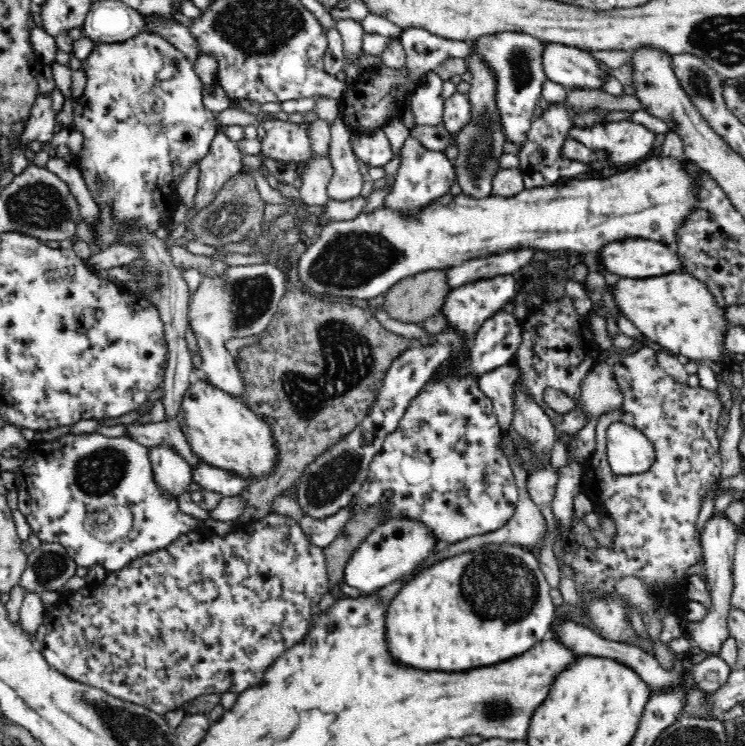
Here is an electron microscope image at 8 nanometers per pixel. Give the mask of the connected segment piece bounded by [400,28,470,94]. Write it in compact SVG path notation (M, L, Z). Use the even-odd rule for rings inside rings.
M423 28L403 29L400 42L407 56L406 69L412 83L412 94L421 75L434 70L449 58L466 60L470 50L468 41L436 36Z

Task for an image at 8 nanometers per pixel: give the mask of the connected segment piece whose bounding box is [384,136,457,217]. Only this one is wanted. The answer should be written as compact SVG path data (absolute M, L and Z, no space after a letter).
M409 136L404 141L400 152L402 157L400 168L396 174L392 190L385 196L384 205L388 209L400 213L402 217L410 217L420 213L432 202L442 199L444 194L448 194L457 177L452 161L443 152L434 152L434 150L424 148L416 138Z

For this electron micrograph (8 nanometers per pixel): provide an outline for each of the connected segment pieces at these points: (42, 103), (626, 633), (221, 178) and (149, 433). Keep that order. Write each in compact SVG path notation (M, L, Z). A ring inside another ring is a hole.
M39 93L34 106L31 108L30 116L26 119L26 124L22 135L19 137L19 146L23 152L28 149L31 141L49 142L55 136L54 119L56 112L52 109L52 97Z
M643 346L631 355L619 358L613 363L612 375L618 381L620 391L624 393L624 402L618 410L604 413L598 417L596 424L596 448L592 456L584 465L583 491L591 502L607 512L607 519L612 522L610 536L612 546L607 548L600 545L595 549L579 546L578 550L560 554L559 566L568 564L574 570L576 590L583 604L583 614L586 615L586 627L590 628L596 635L608 641L622 642L632 646L638 646L646 653L653 652L652 640L641 638L632 628L628 621L626 608L632 605L626 599L616 593L616 581L622 576L636 576L643 584L646 591L651 594L655 611L674 612L678 618L686 618L687 596L683 580L689 578L686 570L690 566L696 566L703 562L703 550L701 539L698 539L698 528L696 520L702 500L708 492L708 488L720 479L722 461L720 460L719 440L716 437L718 419L721 410L728 405L721 396L714 391L704 389L700 385L690 387L686 383L676 382L656 360L654 346ZM620 422L643 432L655 450L655 460L646 471L637 475L616 475L608 465L606 457L606 430L612 423ZM594 592L605 592L607 599L596 597Z
M216 126L216 137L207 156L200 161L198 187L194 196L196 213L209 206L224 184L242 172L243 154L235 142L231 142L223 133L225 126Z
M167 421L145 424L137 423L137 425L132 425L129 431L124 435L128 435L128 437L140 441L140 444L145 447L169 444L171 448L176 451L176 454L181 454L181 457L192 469L202 463L202 460L194 454L184 433L173 423Z

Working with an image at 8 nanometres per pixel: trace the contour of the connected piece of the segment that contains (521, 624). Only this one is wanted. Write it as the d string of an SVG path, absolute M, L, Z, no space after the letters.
M484 544L417 572L386 608L387 646L393 660L418 670L458 672L521 656L548 638L556 606L538 560L530 548Z

